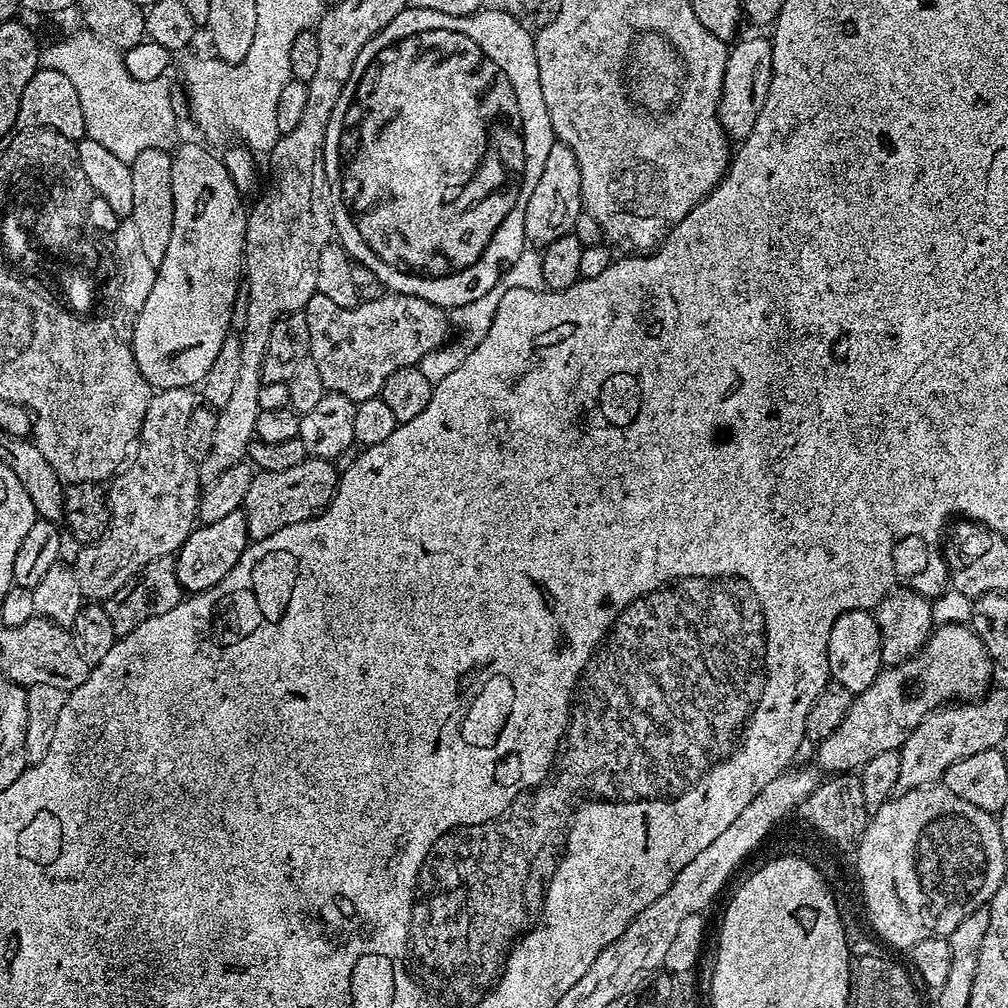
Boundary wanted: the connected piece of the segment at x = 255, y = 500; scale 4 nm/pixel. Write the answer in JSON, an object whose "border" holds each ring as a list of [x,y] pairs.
{"border":[[[305,458],[298,462],[298,466],[290,466],[290,470],[257,471],[250,482],[250,490],[246,490],[242,509],[249,541],[266,538],[282,526],[294,526],[294,522],[311,520],[317,510],[327,508],[336,493],[336,467],[331,460]]]}

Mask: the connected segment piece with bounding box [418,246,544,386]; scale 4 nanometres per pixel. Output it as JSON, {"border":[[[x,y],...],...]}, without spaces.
{"border":[[[525,247],[524,252],[518,254],[518,262],[514,262],[514,266],[507,268],[500,276],[499,282],[490,290],[486,290],[486,294],[482,294],[482,298],[474,298],[474,302],[470,302],[466,306],[451,309],[451,323],[454,325],[455,331],[457,328],[460,333],[457,336],[455,333],[443,346],[434,352],[427,352],[420,359],[418,366],[422,370],[422,374],[426,374],[426,378],[430,378],[430,382],[434,386],[442,378],[447,378],[456,367],[462,366],[466,354],[470,354],[470,350],[474,350],[474,346],[478,346],[478,342],[482,342],[482,338],[486,338],[486,330],[490,330],[490,322],[494,322],[498,302],[502,302],[502,294],[506,294],[506,290],[541,290],[543,288],[540,252],[535,247]]]}

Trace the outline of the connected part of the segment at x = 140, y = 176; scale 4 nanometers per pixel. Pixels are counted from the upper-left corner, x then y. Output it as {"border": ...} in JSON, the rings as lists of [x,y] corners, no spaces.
{"border":[[[146,150],[138,154],[130,165],[130,178],[134,189],[134,210],[131,219],[134,227],[138,229],[142,251],[146,259],[159,266],[162,258],[166,258],[166,246],[170,246],[170,233],[174,231],[174,190],[172,189],[172,158],[173,153],[166,150]]]}

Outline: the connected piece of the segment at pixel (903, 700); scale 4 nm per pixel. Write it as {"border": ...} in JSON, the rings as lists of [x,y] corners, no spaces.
{"border":[[[941,624],[933,627],[928,641],[916,651],[916,655],[906,658],[906,662],[901,664],[881,667],[874,682],[870,682],[866,690],[855,693],[842,726],[838,726],[830,738],[815,745],[817,762],[825,768],[825,773],[848,774],[863,768],[867,760],[874,758],[874,754],[882,754],[882,750],[898,750],[916,729],[918,722],[922,722],[922,718],[931,712],[953,702],[975,702],[989,695],[992,668],[994,661],[991,654],[968,624]]]}

